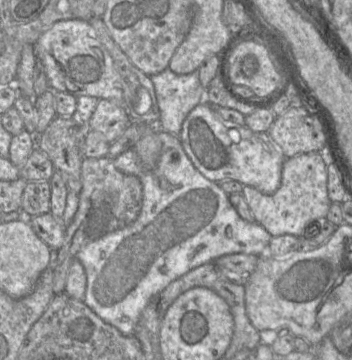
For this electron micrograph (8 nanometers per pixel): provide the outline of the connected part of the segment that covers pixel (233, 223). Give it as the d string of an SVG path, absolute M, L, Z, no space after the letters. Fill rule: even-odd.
M166 68L151 77L160 117L156 128L162 143L160 157L152 170L142 168L133 148L119 154L114 160L116 169L139 178L142 184L142 207L136 220L83 247L76 255L85 270L87 285L83 302L105 323L118 329L124 336L134 335L135 326L148 305L174 280L201 265L235 253L270 256L267 247L272 235L257 222L242 219L231 205L226 192L218 183L203 176L185 153L179 139L183 121L201 102L208 102L206 89L201 85L198 69L179 75Z

